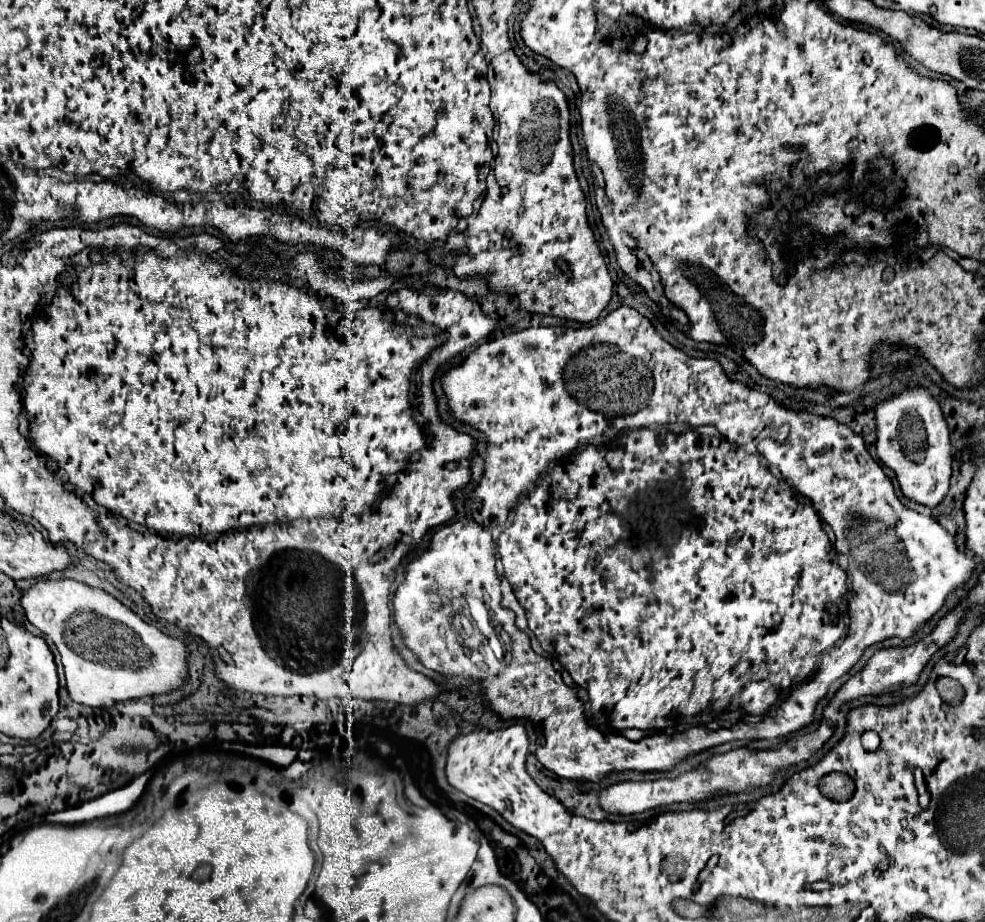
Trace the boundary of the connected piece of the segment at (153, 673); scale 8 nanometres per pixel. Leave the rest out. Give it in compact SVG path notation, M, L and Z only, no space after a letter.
M69 578L39 580L37 584L21 592L21 608L25 610L25 618L59 650L67 678L67 692L77 704L95 708L141 696L155 696L181 686L187 678L187 646L175 638L165 636L155 626L143 622L127 606L123 606L101 588L91 588Z

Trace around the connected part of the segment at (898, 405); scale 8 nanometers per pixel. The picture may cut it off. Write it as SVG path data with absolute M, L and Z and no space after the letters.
M925 386L905 388L875 406L875 424L877 456L897 474L903 494L919 504L937 506L949 490L953 460L949 430L939 402Z

